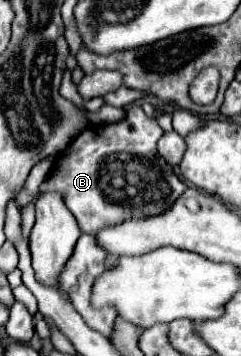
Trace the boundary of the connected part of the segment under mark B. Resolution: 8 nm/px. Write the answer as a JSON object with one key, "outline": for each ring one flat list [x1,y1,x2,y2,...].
{"outline":[[132,106,122,122,82,130,64,150,64,162,60,154,56,168,42,182,40,192,58,190,86,234,96,234,104,226,128,218,162,214,186,190,186,184,174,174,172,166,156,152,156,142,162,134,164,130,154,118,148,118,140,106]]}

